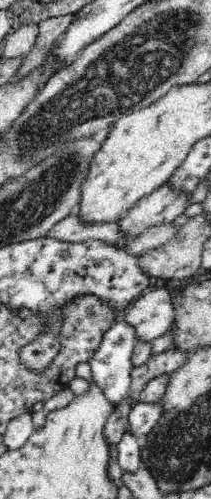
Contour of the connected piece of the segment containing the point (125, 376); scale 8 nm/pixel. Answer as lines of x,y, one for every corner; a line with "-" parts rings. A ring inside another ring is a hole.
122,320
112,324
112,326
103,334
99,350
95,353
93,359
89,361
92,383
101,388
101,392
107,396
111,406
115,409
129,395
131,383
131,362
137,334
129,322

